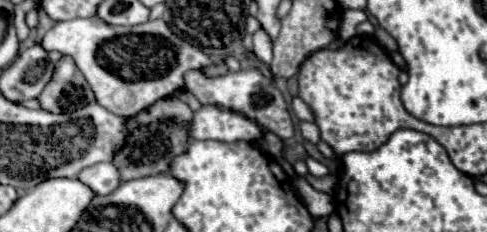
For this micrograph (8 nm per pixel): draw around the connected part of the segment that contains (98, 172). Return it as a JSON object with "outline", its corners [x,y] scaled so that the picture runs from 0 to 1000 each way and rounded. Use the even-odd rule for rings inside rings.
{"outline":[[[207,698],[187,724],[175,724],[158,767],[170,776],[195,836],[207,836],[207,845],[228,836],[253,784],[244,759],[244,733],[228,698]]]}

